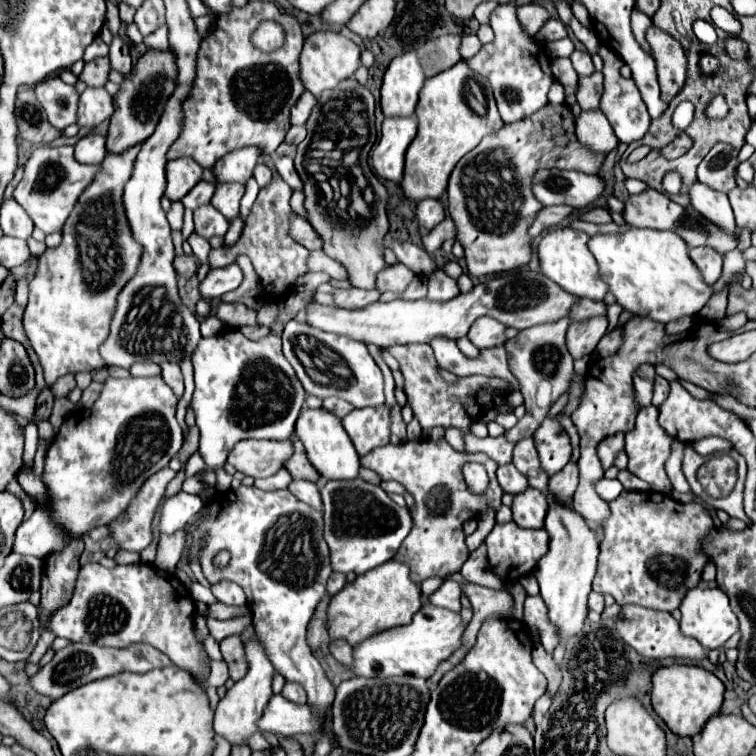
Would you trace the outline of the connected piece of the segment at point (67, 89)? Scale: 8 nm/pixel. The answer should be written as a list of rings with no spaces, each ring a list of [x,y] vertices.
[[[50,77],[36,85],[36,97],[44,107],[48,121],[56,129],[64,129],[76,123],[78,93],[74,85],[66,85],[60,77]]]

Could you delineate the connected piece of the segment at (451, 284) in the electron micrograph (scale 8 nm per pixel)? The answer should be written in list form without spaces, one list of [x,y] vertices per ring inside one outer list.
[[[438,269],[428,277],[428,295],[426,295],[428,301],[448,301],[454,299],[456,295],[460,295],[458,285],[444,271]]]

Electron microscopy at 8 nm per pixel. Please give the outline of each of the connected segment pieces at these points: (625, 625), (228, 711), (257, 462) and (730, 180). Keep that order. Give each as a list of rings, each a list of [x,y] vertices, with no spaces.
[[[624,605],[616,619],[616,629],[618,629],[618,635],[630,647],[634,647],[642,657],[648,657],[648,659],[674,657],[674,659],[700,661],[706,657],[706,649],[696,639],[686,637],[680,631],[678,621],[670,613],[664,613],[664,611],[654,611],[654,609],[646,609],[646,607],[638,607],[638,605]]]
[[[256,633],[244,643],[244,653],[248,661],[248,673],[240,681],[236,681],[234,687],[228,689],[228,693],[220,699],[216,707],[216,717],[214,717],[214,731],[222,735],[224,739],[228,739],[230,743],[244,743],[246,737],[256,733],[256,721],[260,719],[268,699],[272,697],[272,677],[276,673]]]
[[[244,439],[244,441],[238,441],[236,447],[230,451],[228,455],[228,463],[236,467],[236,471],[244,473],[244,475],[250,475],[250,477],[270,477],[274,475],[282,465],[284,461],[292,455],[292,441],[258,441],[258,439]]]
[[[716,143],[714,149],[704,157],[698,169],[698,181],[716,189],[720,193],[728,193],[736,187],[734,183],[734,167],[736,167],[738,149],[726,143]]]

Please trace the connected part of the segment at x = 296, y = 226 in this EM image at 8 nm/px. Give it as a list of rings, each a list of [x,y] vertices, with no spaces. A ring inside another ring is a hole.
[[[292,213],[292,217],[290,217],[288,233],[294,241],[304,245],[306,249],[322,249],[322,241],[320,241],[320,237],[316,237],[316,231],[308,225],[308,221],[304,217],[300,217],[296,213]]]

